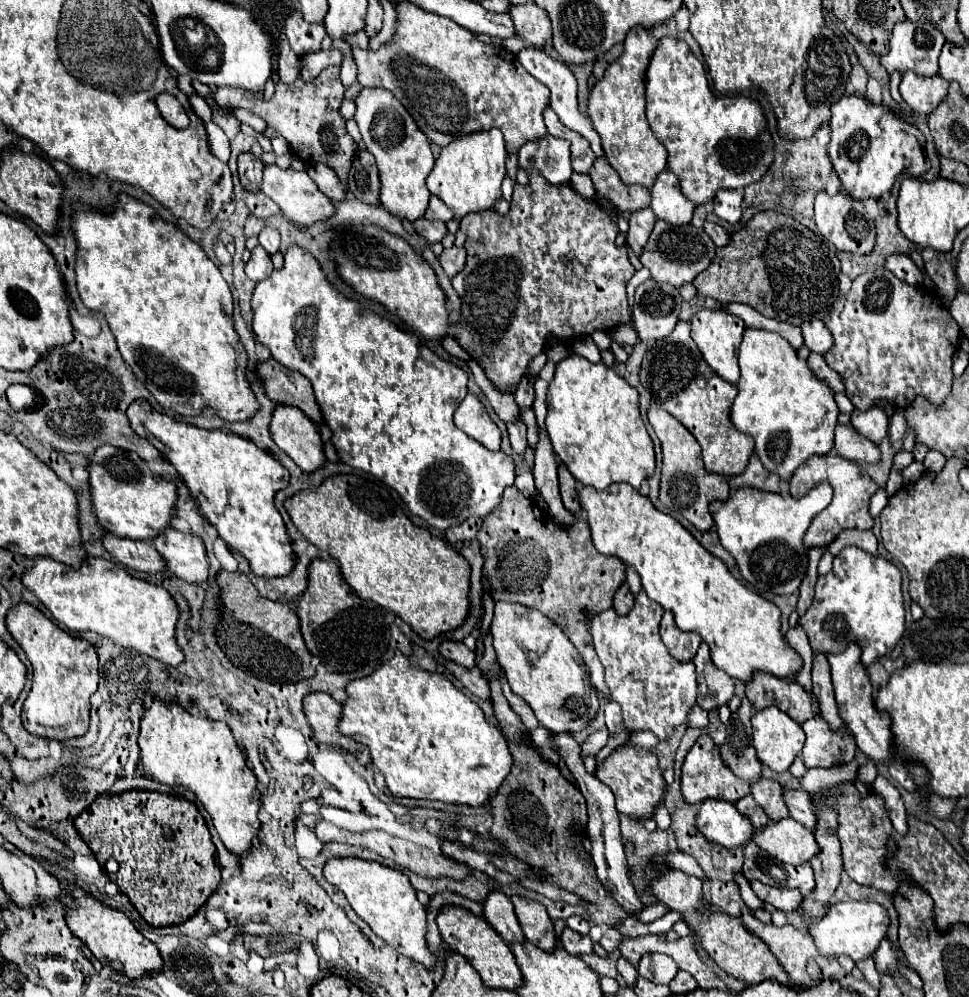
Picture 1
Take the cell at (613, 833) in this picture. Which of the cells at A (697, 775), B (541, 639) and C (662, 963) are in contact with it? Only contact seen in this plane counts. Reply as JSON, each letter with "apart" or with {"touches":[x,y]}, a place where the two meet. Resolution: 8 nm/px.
{"A":"apart","B":{"touches":[563,733]},"C":"apart"}

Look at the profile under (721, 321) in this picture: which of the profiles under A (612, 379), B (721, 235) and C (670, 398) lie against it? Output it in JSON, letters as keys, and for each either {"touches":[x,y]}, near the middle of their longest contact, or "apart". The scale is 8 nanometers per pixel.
{"A":"apart","B":"apart","C":{"touches":[705,359]}}

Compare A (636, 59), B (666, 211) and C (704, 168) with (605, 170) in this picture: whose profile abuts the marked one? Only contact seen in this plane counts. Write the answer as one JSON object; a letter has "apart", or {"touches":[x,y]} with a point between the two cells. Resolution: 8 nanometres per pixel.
{"A":{"touches":[621,178]},"B":{"touches":[651,197]},"C":"apart"}

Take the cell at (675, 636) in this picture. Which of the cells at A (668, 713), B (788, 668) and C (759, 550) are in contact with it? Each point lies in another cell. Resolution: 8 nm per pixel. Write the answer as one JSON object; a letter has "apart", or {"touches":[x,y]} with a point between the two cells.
{"A":{"touches":[664,642]},"B":{"touches":[682,628]},"C":"apart"}

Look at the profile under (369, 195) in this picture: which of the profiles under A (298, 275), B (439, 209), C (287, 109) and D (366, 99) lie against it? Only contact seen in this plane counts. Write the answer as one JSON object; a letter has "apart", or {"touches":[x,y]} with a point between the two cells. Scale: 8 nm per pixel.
{"A":"apart","B":"apart","C":{"touches":[349,168]},"D":{"touches":[378,174]}}

